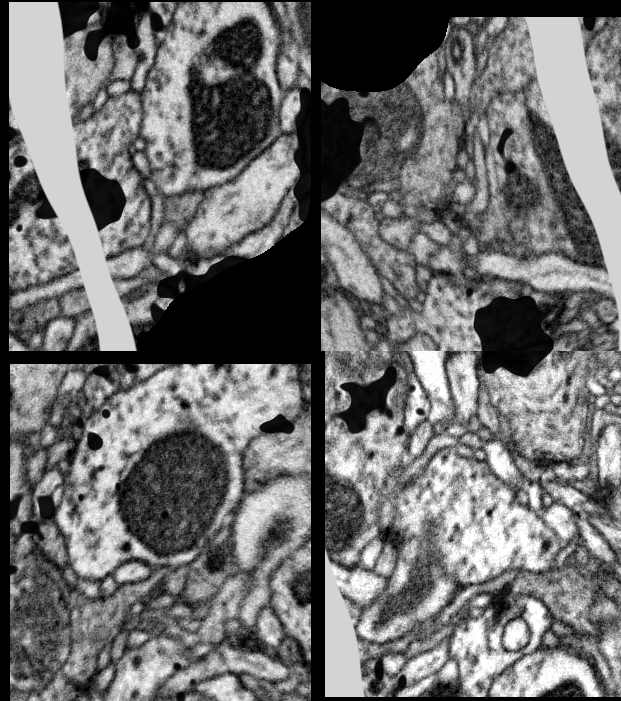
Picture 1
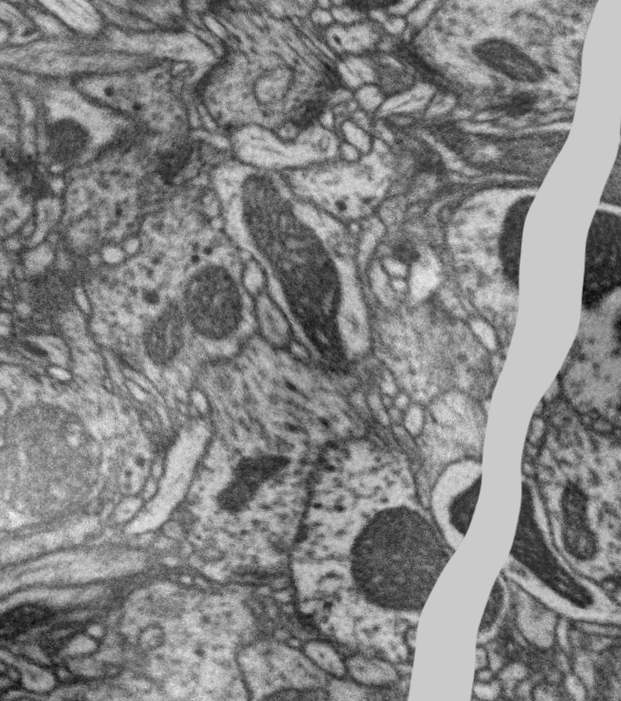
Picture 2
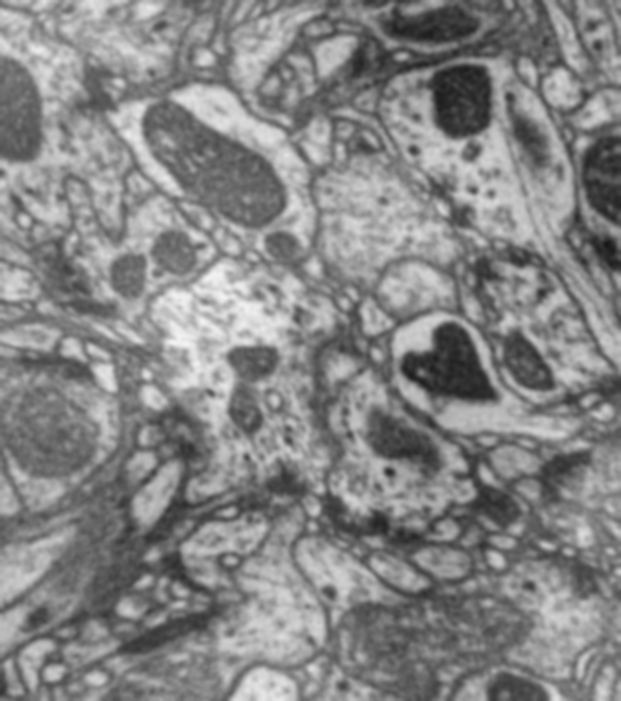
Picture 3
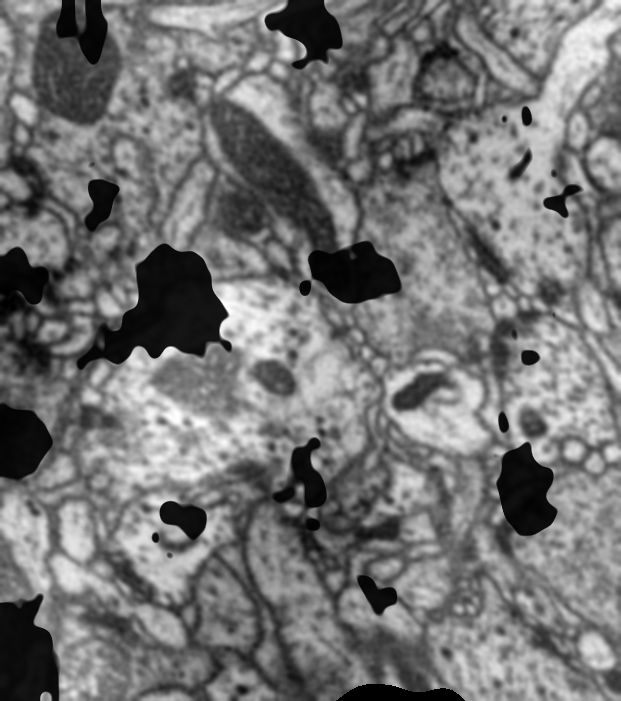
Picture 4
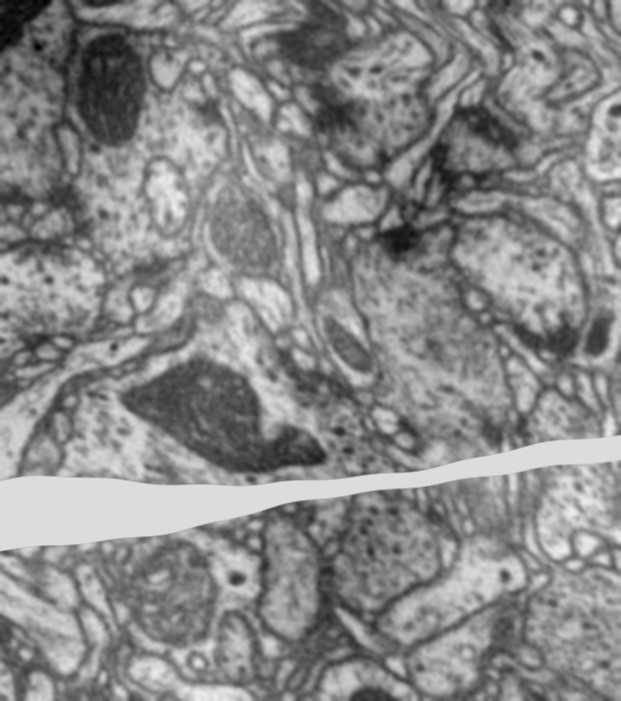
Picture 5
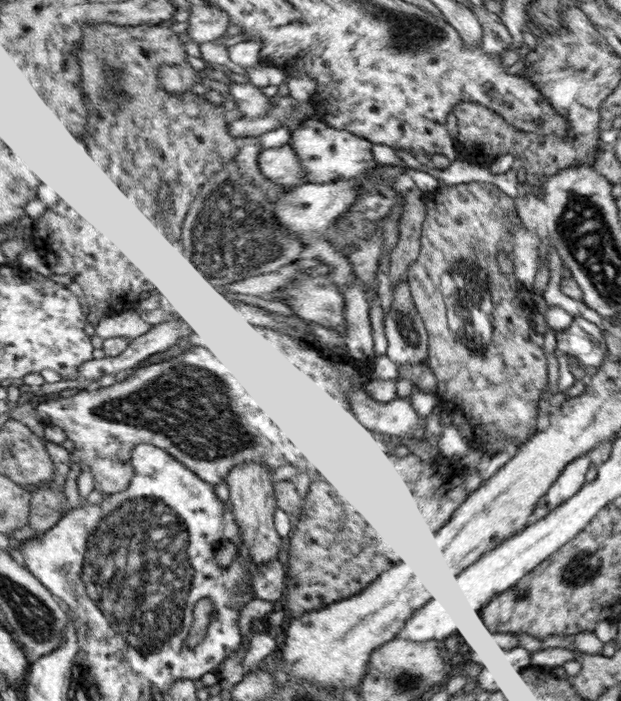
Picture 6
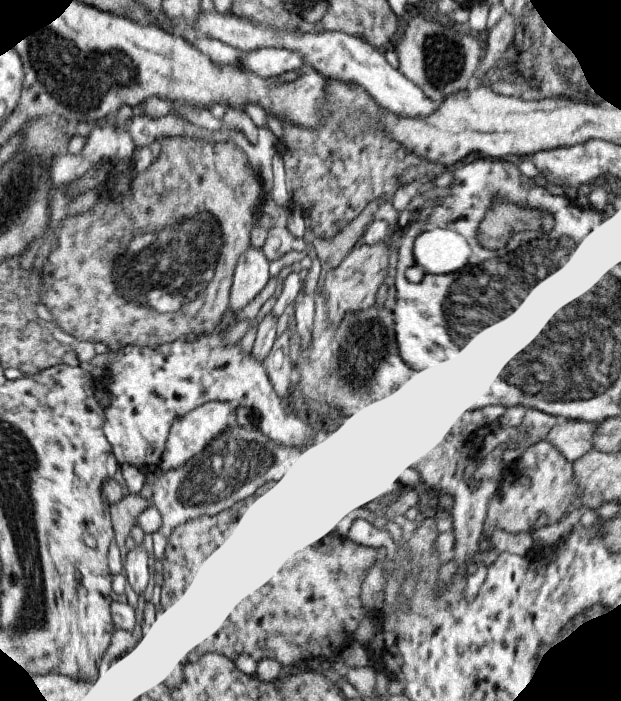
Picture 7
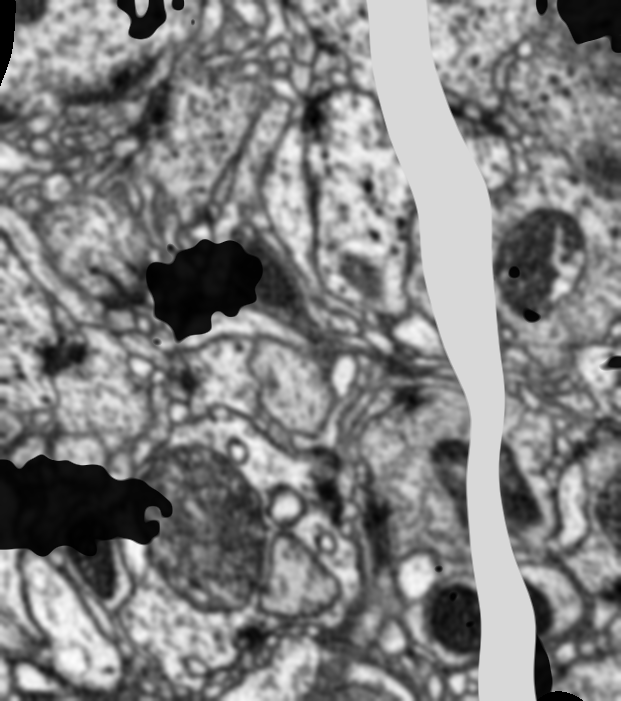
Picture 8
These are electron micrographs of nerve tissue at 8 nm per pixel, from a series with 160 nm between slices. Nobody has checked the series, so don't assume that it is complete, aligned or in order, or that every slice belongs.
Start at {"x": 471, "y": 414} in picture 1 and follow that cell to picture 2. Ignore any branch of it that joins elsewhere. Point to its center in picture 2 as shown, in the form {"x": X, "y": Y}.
{"x": 260, "y": 147}

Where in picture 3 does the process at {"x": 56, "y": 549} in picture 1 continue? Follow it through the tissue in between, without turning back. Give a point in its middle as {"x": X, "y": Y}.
{"x": 445, "y": 563}

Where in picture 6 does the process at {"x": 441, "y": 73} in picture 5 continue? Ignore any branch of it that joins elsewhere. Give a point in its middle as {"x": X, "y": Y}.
{"x": 455, "y": 14}

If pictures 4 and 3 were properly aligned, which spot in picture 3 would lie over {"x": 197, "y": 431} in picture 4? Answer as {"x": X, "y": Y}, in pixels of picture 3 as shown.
{"x": 232, "y": 429}

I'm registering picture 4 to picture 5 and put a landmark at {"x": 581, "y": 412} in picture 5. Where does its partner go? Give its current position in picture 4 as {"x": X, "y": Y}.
{"x": 569, "y": 340}

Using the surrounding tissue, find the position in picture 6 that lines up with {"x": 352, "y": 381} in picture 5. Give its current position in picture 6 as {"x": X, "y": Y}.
{"x": 394, "y": 339}

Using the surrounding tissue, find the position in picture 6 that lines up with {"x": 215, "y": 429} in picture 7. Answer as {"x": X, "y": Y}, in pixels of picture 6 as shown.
{"x": 274, "y": 244}

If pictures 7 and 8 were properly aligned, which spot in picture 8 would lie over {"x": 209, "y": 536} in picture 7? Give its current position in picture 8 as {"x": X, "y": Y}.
{"x": 227, "y": 119}

